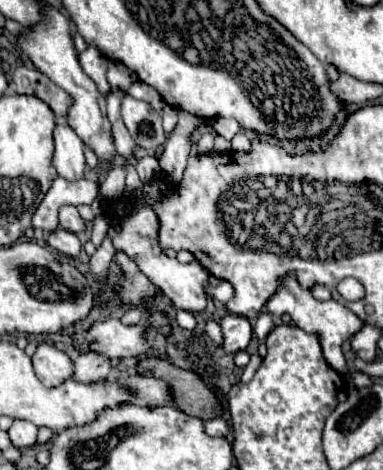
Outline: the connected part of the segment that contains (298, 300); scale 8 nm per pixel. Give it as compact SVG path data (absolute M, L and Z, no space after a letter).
M287 276L281 284L281 288L275 292L275 296L267 302L267 310L275 316L281 316L281 314L289 314L293 318L293 324L299 326L301 330L309 332L309 334L315 334L319 336L319 342L321 342L321 348L323 348L323 356L325 360L329 362L329 366L333 366L337 372L345 374L347 372L347 362L343 358L343 350L341 350L341 344L355 336L361 328L363 328L363 320L357 318L349 308L345 308L343 304L335 302L335 300L329 300L329 302L319 302L311 296L311 290L305 290L301 286L297 286L295 278L293 276Z

